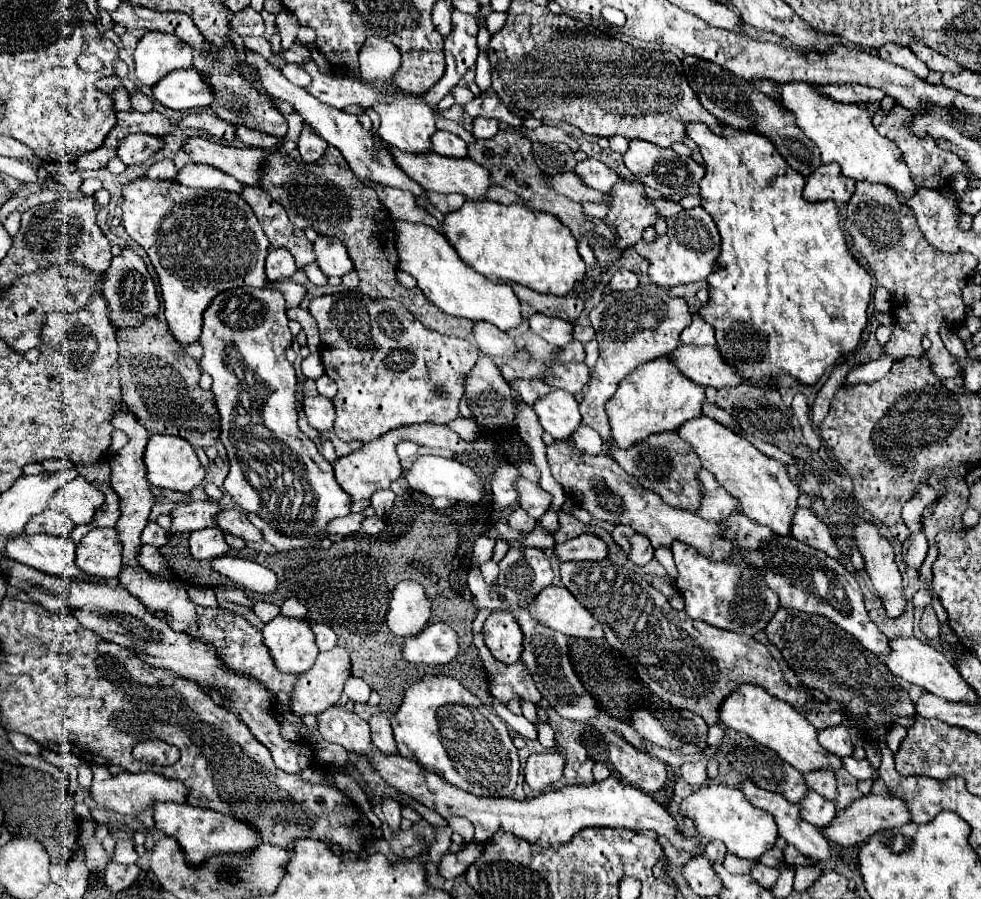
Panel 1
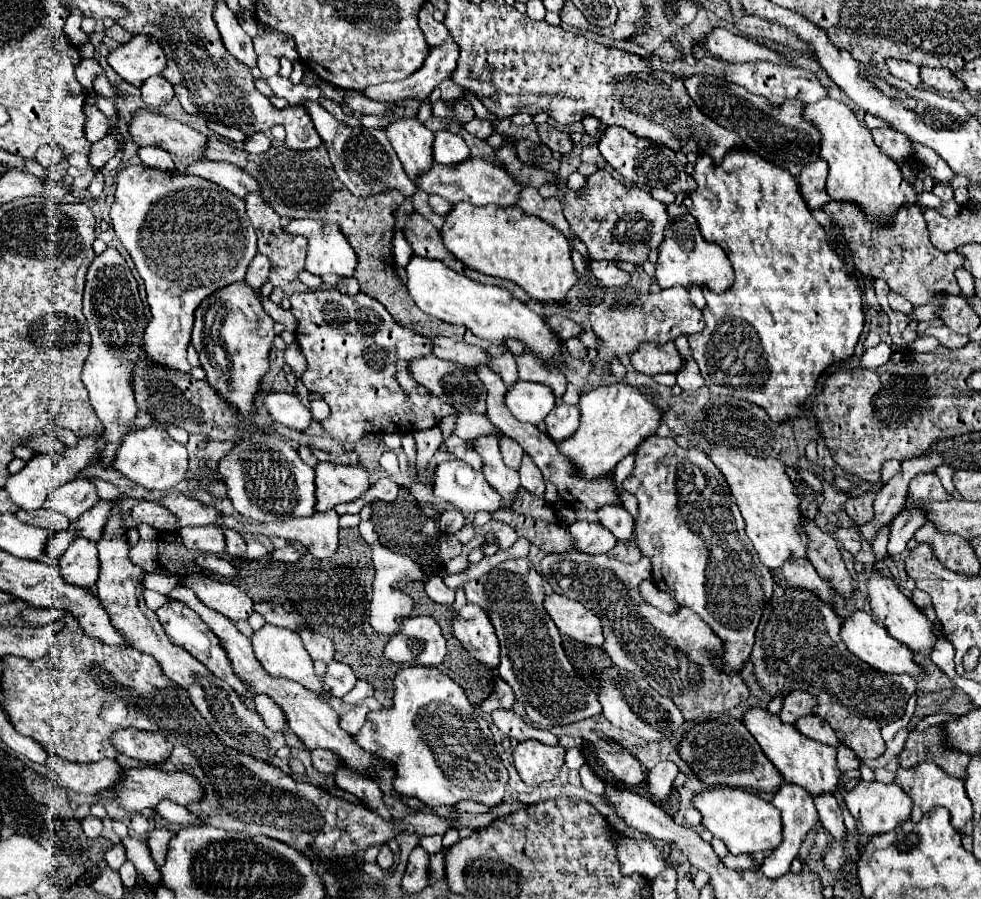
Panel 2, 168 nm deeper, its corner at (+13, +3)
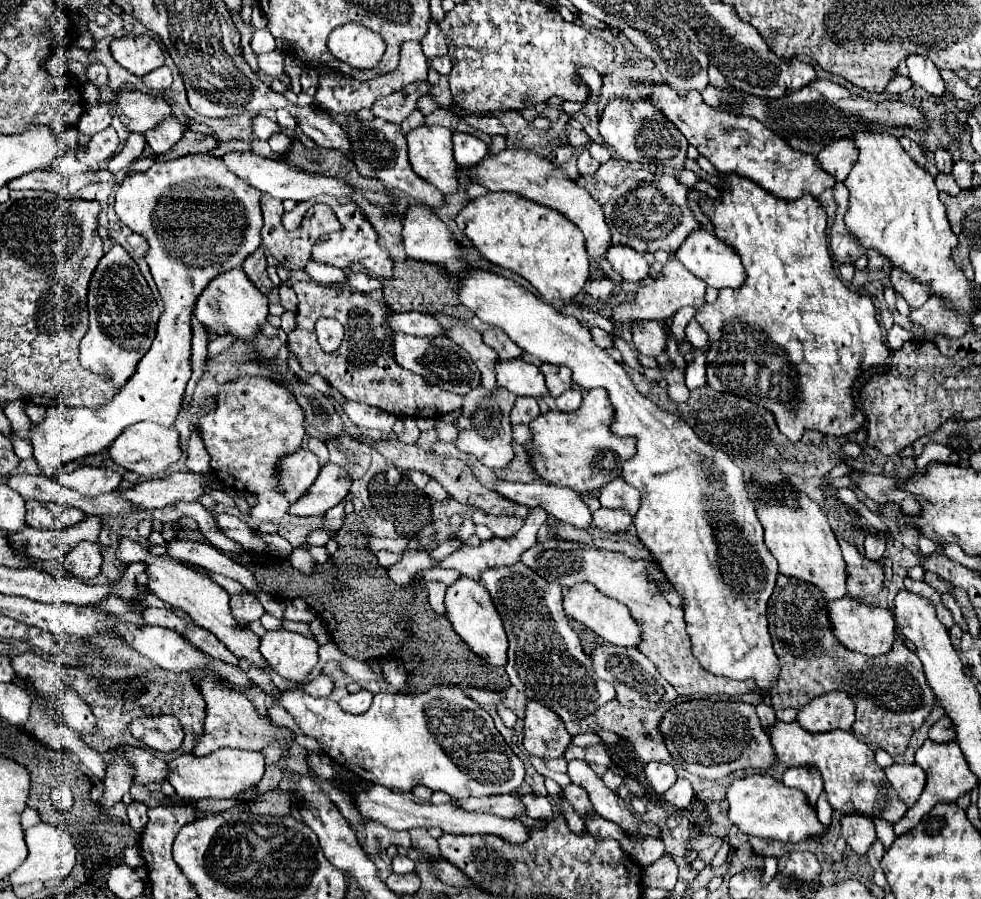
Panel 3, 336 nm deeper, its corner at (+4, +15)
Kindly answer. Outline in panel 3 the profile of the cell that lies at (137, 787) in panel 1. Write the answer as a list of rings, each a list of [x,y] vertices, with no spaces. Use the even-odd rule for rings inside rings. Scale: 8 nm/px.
[[[222,748],[208,756],[182,754],[168,762],[166,782],[176,788],[178,798],[232,798],[234,794],[256,786],[264,776],[264,766],[262,752]]]

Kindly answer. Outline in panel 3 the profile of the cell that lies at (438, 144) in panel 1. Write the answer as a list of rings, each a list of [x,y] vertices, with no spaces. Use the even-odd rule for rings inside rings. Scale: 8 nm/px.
[[[454,132],[452,144],[454,144],[456,164],[460,164],[460,166],[474,166],[474,164],[478,164],[478,160],[482,160],[488,154],[488,146],[472,134]]]

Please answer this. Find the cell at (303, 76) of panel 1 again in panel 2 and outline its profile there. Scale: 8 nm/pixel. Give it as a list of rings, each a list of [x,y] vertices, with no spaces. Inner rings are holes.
[[[259,56],[257,58],[257,68],[261,70],[263,78],[275,76],[275,74],[279,74],[279,60],[273,58],[273,56]]]

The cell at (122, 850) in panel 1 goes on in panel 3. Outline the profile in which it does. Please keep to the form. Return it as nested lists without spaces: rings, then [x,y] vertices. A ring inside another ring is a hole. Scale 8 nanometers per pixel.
[[[138,846],[126,848],[126,850],[124,850],[124,862],[126,862],[130,868],[144,866],[144,858],[142,858],[142,854],[140,854],[140,848],[138,848]]]

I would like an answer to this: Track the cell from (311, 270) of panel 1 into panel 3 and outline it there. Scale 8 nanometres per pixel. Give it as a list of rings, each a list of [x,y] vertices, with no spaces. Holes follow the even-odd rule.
[[[314,260],[304,270],[306,270],[306,274],[310,274],[310,278],[314,282],[320,282],[324,286],[338,284],[338,282],[346,282],[346,274],[340,268],[326,266],[326,264],[320,264],[320,262],[314,262]]]

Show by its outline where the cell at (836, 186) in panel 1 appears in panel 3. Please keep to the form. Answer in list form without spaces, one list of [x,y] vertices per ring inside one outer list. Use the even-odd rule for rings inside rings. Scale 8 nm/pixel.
[[[840,138],[818,152],[816,160],[822,170],[828,172],[836,182],[844,182],[850,172],[850,164],[854,164],[854,148],[850,148],[850,140]]]

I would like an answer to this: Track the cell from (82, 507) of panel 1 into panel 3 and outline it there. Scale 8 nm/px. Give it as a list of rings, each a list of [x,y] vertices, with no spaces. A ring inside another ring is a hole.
[[[84,466],[74,470],[72,474],[62,474],[60,482],[82,496],[100,496],[106,492],[114,492],[120,484],[122,476],[108,468]]]

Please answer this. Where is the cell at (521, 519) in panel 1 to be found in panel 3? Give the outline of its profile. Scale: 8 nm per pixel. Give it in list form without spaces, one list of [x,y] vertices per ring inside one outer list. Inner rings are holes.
[[[474,510],[472,512],[472,520],[474,520],[474,524],[488,526],[494,532],[494,536],[498,536],[498,538],[510,538],[522,528],[522,520],[520,518],[494,516],[494,514],[488,514],[488,512],[482,512],[482,510]]]

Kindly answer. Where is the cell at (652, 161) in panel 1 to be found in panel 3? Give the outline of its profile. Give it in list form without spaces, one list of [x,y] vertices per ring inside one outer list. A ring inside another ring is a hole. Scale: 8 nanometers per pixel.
[[[612,98],[604,108],[600,118],[600,134],[608,146],[616,150],[616,154],[626,162],[640,164],[662,164],[668,168],[682,168],[686,162],[688,142],[686,138],[650,104],[650,100],[642,98]]]

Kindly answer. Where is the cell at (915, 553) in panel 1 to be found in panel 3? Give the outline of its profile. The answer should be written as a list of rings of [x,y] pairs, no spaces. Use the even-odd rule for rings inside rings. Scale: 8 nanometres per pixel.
[[[926,444],[924,452],[916,458],[916,468],[920,472],[926,472],[926,468],[934,462],[942,462],[942,464],[958,464],[958,454],[942,444]]]

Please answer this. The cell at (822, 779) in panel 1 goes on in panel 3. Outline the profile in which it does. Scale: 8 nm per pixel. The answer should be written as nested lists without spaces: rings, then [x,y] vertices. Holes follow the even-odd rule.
[[[850,812],[850,814],[842,816],[840,824],[842,824],[842,836],[850,844],[850,848],[856,854],[866,854],[868,848],[872,846],[872,842],[876,840],[872,820],[866,814]]]

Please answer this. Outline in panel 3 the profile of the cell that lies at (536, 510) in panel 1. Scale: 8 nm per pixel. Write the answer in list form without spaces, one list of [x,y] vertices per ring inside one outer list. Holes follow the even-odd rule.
[[[478,386],[470,394],[464,396],[462,404],[462,416],[458,418],[458,428],[460,428],[460,438],[456,446],[468,454],[474,454],[484,466],[490,470],[502,470],[514,460],[514,450],[512,450],[512,426],[510,426],[510,410],[514,406],[516,396],[512,392],[506,392],[504,388],[496,392],[488,392],[486,388]]]

